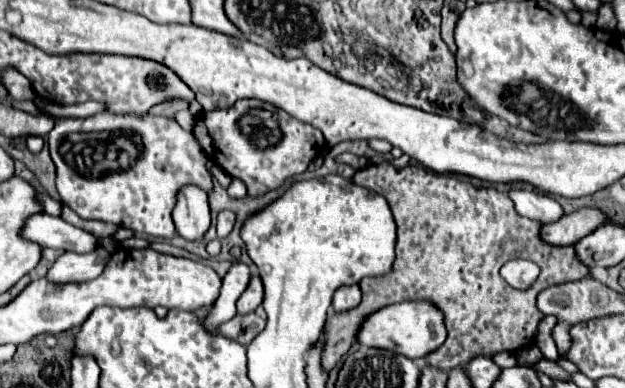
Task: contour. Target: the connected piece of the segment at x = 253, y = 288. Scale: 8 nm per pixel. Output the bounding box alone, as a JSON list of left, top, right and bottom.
[238,272,264,314]

